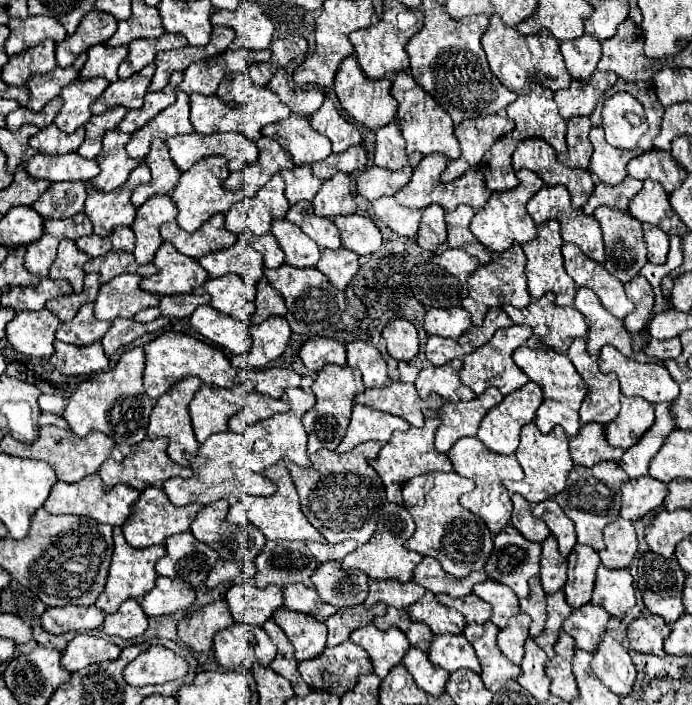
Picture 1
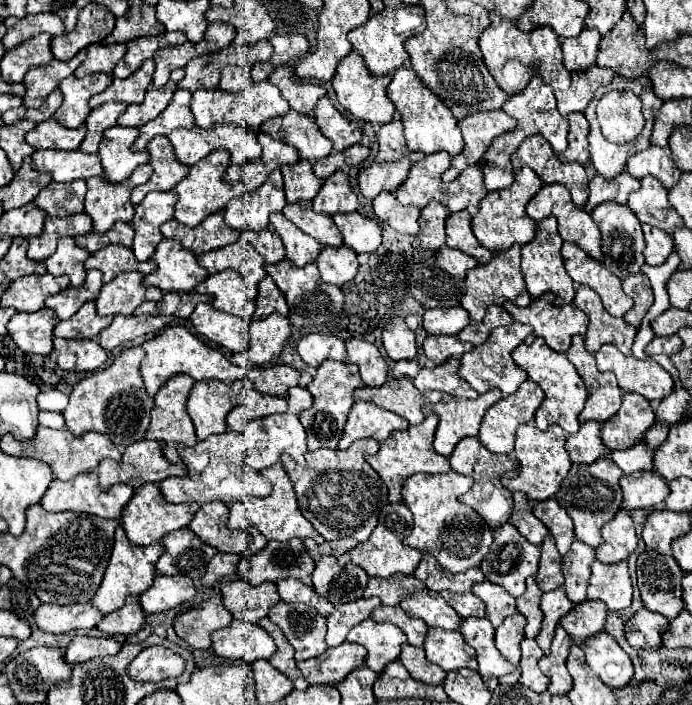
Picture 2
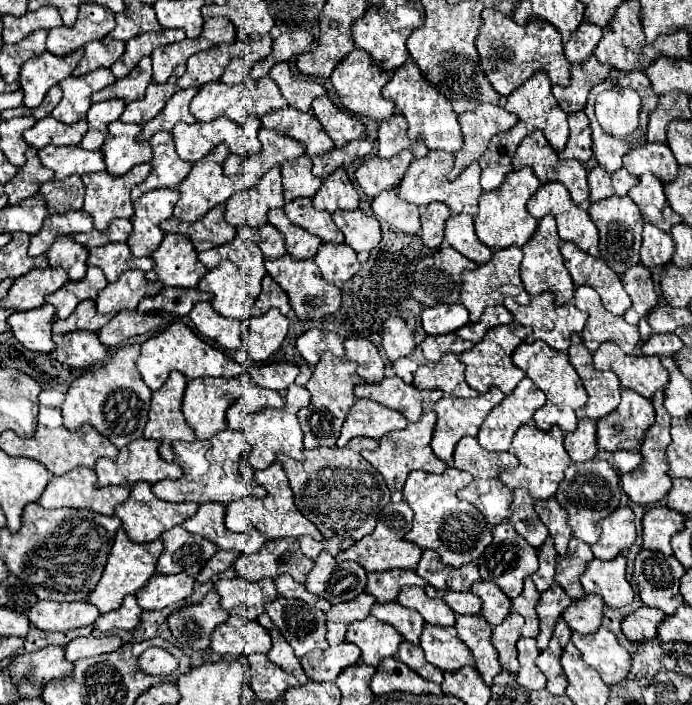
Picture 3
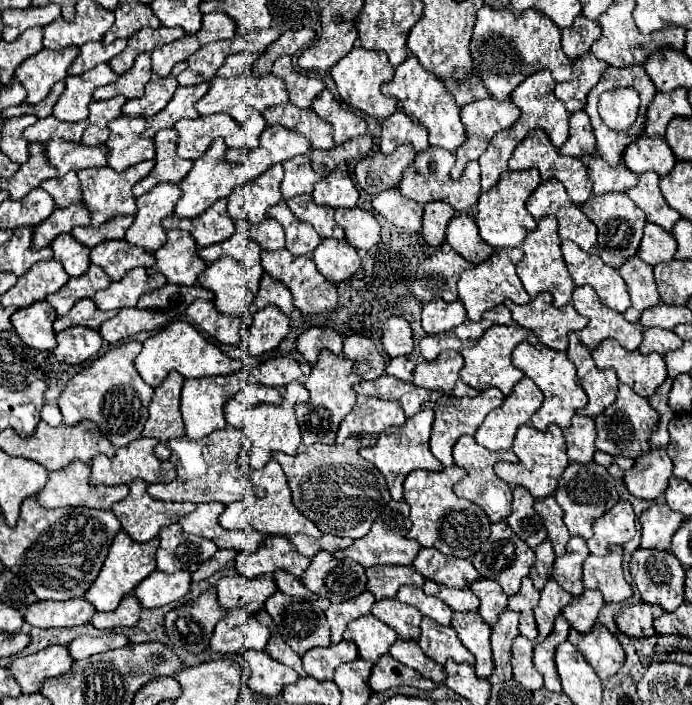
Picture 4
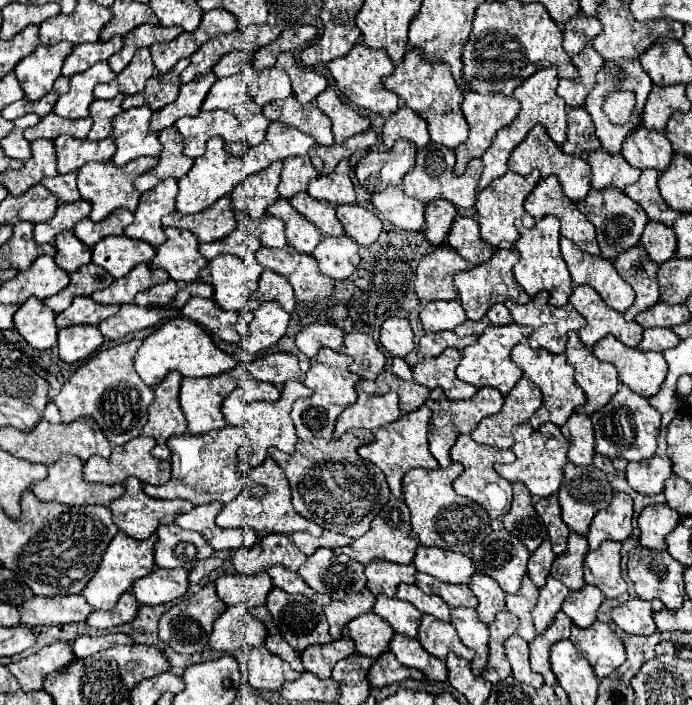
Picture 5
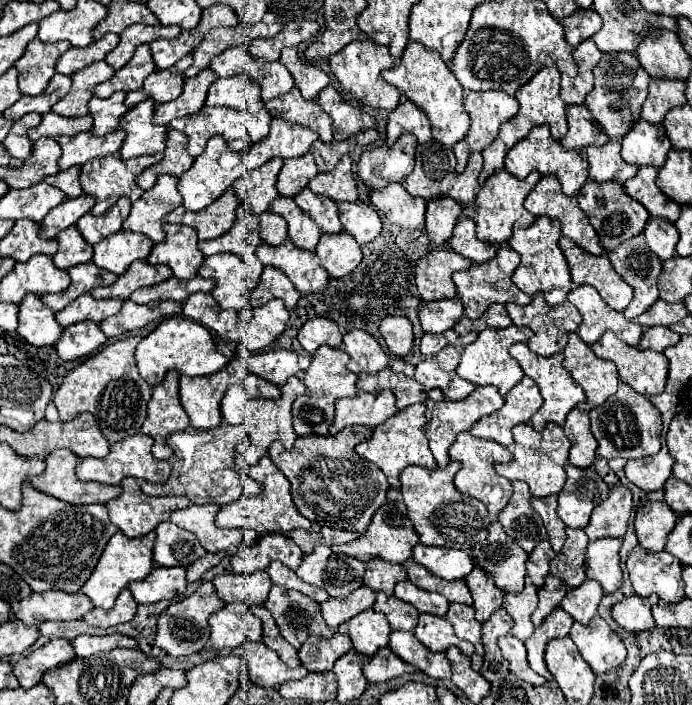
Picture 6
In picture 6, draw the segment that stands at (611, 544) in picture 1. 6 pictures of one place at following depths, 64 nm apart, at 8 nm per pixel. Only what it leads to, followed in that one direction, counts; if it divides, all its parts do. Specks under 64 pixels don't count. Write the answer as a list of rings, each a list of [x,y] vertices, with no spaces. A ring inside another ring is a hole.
[[[614,484],[610,486],[608,500],[604,500],[604,504],[600,504],[592,512],[592,518],[588,522],[588,528],[584,528],[584,532],[590,540],[598,540],[606,536],[622,538],[626,534],[630,514],[632,514],[630,490],[626,486]]]

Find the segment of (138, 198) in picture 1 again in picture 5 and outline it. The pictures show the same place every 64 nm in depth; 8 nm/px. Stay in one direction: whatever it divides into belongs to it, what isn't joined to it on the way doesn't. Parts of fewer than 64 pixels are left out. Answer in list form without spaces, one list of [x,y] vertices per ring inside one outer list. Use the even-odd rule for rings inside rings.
[[[166,128],[160,132],[160,142],[162,142],[162,154],[160,154],[160,162],[148,170],[146,174],[138,176],[134,180],[134,186],[138,188],[138,192],[146,192],[152,190],[158,182],[162,182],[164,178],[176,178],[180,180],[184,174],[188,174],[188,170],[192,168],[194,160],[182,154],[182,136],[180,132],[176,132],[176,128]]]

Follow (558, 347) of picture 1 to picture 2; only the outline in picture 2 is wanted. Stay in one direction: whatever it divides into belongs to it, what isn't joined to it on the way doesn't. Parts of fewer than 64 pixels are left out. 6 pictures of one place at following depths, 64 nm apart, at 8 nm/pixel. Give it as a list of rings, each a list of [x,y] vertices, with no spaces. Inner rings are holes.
[[[544,294],[534,298],[530,306],[520,308],[512,302],[504,302],[502,306],[512,314],[516,322],[530,324],[534,328],[534,336],[546,340],[546,344],[556,352],[566,352],[570,348],[570,340],[574,334],[584,334],[588,328],[588,316],[568,306],[554,306],[552,294]]]

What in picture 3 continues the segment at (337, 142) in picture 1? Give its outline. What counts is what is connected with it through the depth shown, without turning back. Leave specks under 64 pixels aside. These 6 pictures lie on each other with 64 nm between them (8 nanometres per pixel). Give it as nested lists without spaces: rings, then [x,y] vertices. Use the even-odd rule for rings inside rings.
[[[326,94],[318,96],[312,102],[312,112],[322,122],[324,130],[330,134],[336,148],[344,146],[350,140],[358,140],[364,136],[364,124],[356,116],[340,110]]]

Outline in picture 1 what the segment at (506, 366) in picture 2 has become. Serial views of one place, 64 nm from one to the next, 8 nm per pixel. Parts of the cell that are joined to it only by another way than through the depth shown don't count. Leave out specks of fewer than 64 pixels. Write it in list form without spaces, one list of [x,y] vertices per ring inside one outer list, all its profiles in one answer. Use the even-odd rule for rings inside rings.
[[[510,326],[510,328],[496,330],[488,344],[480,346],[478,350],[474,350],[462,358],[464,366],[460,370],[460,382],[470,386],[476,394],[482,394],[490,386],[496,386],[504,396],[518,390],[520,386],[524,386],[528,382],[528,376],[514,364],[512,352],[516,348],[520,348],[530,336],[532,336],[532,328],[528,328],[528,326]]]

